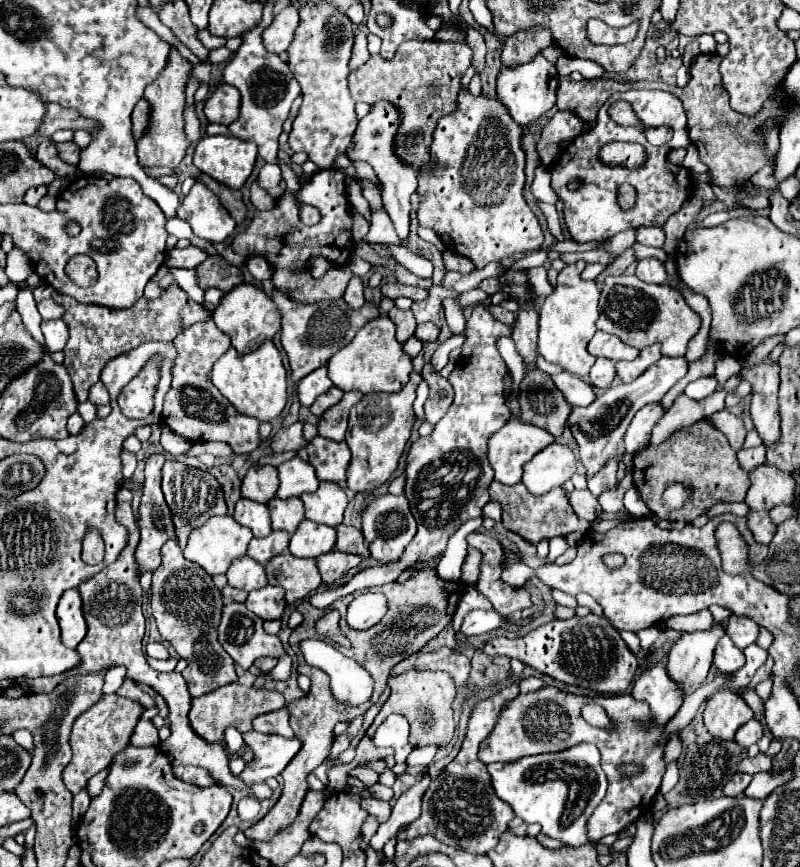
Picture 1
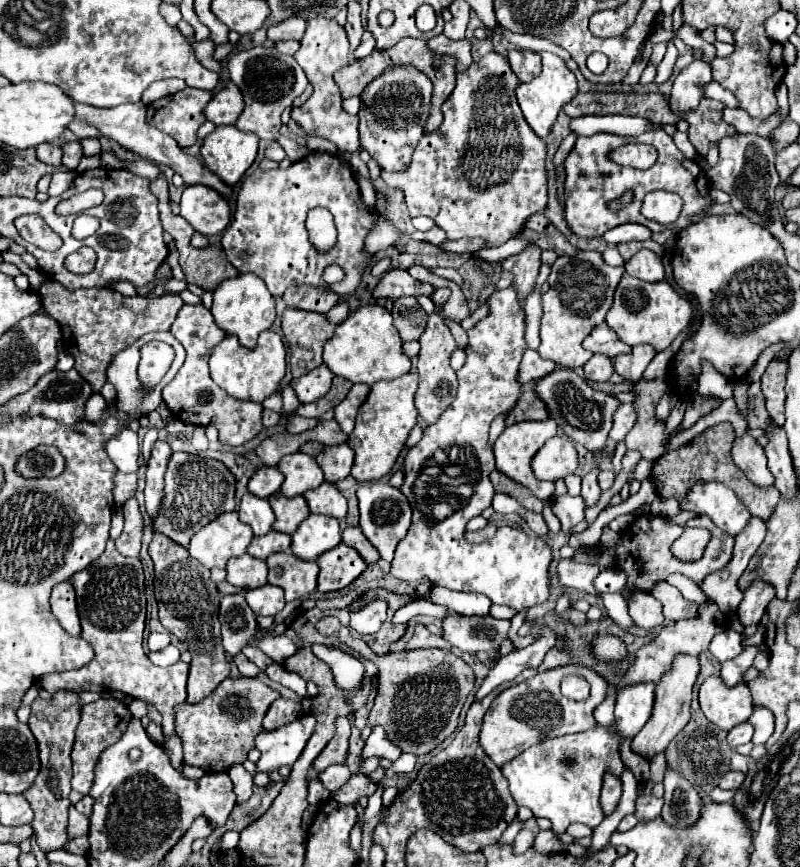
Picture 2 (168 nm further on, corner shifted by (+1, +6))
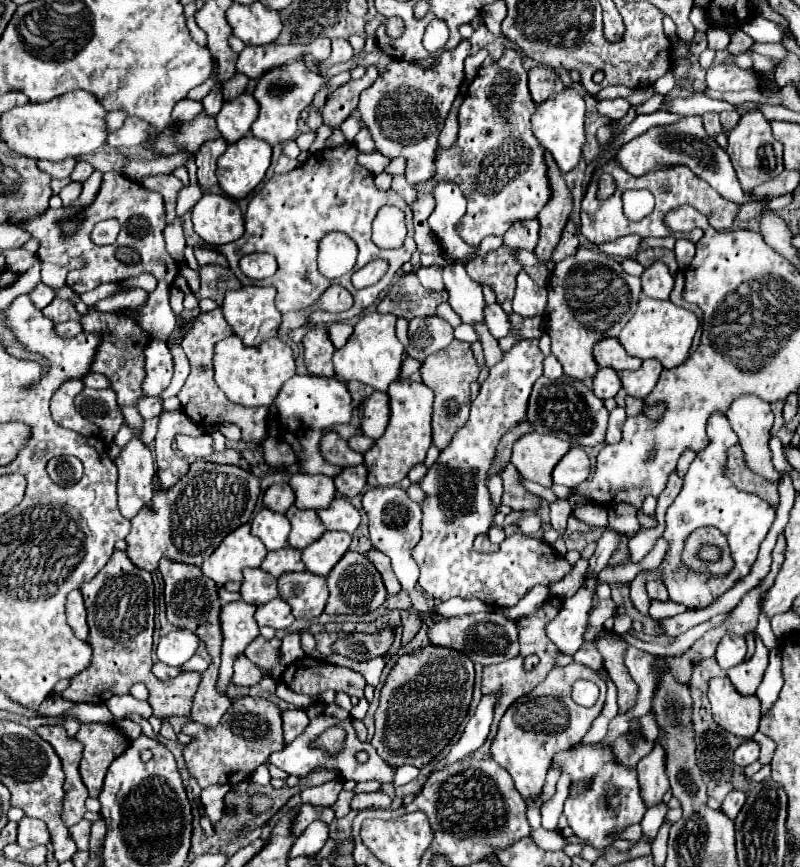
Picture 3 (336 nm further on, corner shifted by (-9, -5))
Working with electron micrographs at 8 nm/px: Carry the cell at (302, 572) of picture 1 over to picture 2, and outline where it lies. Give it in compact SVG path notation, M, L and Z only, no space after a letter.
M273 553L267 557L269 583L285 591L285 601L301 599L315 591L319 567L315 561L301 561L295 555Z

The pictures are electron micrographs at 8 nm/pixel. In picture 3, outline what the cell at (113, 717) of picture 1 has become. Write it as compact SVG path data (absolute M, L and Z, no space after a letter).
M81 724L75 738L85 746L79 768L83 784L97 798L109 764L129 748L129 738L115 724Z

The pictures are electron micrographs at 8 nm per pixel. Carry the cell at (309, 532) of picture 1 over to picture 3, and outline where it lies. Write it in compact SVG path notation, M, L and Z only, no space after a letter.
M327 530L319 540L301 550L305 568L317 576L327 576L329 570L349 550L349 544L351 544L351 534Z

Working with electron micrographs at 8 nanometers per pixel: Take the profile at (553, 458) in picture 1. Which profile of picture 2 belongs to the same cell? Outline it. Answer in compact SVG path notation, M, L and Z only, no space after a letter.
M569 437L549 439L533 457L533 473L537 479L563 479L577 469L577 451Z

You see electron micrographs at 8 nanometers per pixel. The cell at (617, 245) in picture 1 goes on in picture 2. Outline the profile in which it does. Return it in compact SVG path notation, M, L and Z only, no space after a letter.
M623 277L617 287L617 293L615 293L613 309L607 313L607 325L619 335L619 339L625 345L635 347L641 343L649 343L649 345L653 345L655 351L663 351L689 325L691 313L693 313L691 303L681 299L669 287L667 281L647 283L641 279Z

